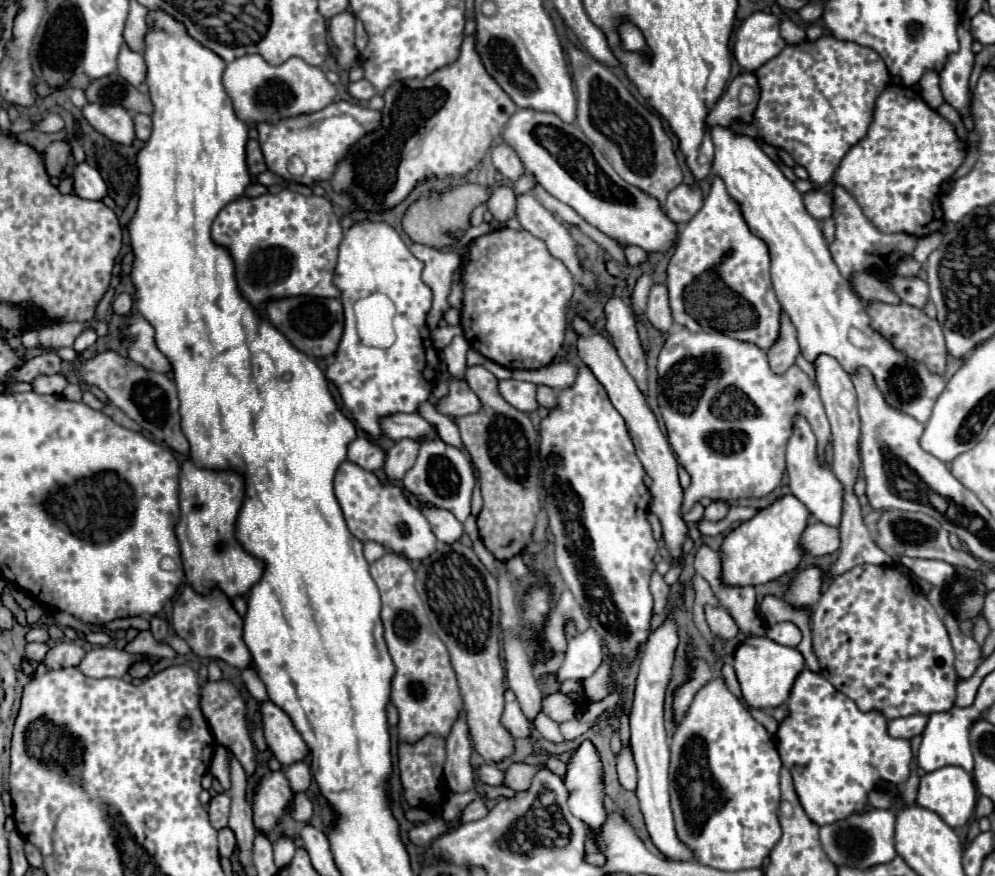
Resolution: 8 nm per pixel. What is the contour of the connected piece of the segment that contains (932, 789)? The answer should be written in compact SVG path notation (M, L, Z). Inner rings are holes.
M954 765L926 773L920 777L920 783L918 783L916 805L924 807L928 811L934 811L936 815L940 815L944 819L944 823L948 823L954 829L962 827L968 823L968 819L974 813L974 805L976 805L974 779L968 771L964 771L962 767L954 767Z

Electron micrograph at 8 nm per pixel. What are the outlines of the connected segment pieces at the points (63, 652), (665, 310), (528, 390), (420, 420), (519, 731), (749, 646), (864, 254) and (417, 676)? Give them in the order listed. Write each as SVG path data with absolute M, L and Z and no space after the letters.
M62 641L50 647L50 651L44 657L44 663L58 671L58 669L66 669L66 667L76 667L78 661L84 657L84 649L76 643L76 641Z
M654 285L648 297L648 309L646 309L646 317L648 321L660 329L662 333L666 333L672 327L672 315L670 315L670 307L668 307L668 289L666 285Z
M506 379L500 381L500 393L502 397L516 409L530 413L538 409L538 401L536 401L536 385L534 383L526 383L526 381L516 381L516 379Z
M396 413L394 417L386 417L386 419L382 419L382 429L394 441L400 441L400 439L434 441L434 439L438 439L434 425L418 413L412 413L412 415Z
M508 689L504 693L506 697L506 707L504 707L504 713L502 713L502 723L504 727L516 737L516 739L524 739L524 737L530 737L534 733L534 727L532 727L532 721L522 713L520 705L518 705L518 699L514 697L514 693Z
M750 635L736 647L734 653L734 671L742 689L742 697L750 707L756 709L768 709L768 707L778 707L782 705L792 689L792 683L796 675L804 669L804 657L798 649L780 645L766 635Z
M840 185L834 187L832 191L834 195L834 211L832 211L832 219L836 223L836 235L834 241L830 243L830 253L834 263L838 265L840 273L844 279L852 281L854 273L870 273L870 271L878 271L880 279L886 283L888 289L892 289L892 277L896 275L894 269L900 261L910 259L914 249L916 249L916 237L910 237L906 233L882 233L878 231L860 211L858 201Z
M386 553L370 565L370 575L382 597L382 625L388 653L396 673L392 677L390 701L398 709L400 739L414 743L426 733L446 737L462 707L456 673L450 665L448 651L426 617L424 605L414 587L416 573L410 561L398 553Z

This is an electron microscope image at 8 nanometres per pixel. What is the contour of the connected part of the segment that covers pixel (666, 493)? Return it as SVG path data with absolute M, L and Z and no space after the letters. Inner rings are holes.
M576 315L572 321L574 333L578 335L576 339L576 349L578 349L578 359L582 365L586 365L594 377L604 385L610 403L614 405L614 409L624 417L626 421L626 429L628 435L636 447L636 455L640 459L640 463L644 465L644 471L652 477L652 485L650 485L650 511L654 515L658 515L660 523L662 523L662 533L664 533L664 541L666 547L670 551L670 557L680 559L682 557L682 543L686 539L686 523L682 521L680 515L680 505L682 505L682 487L678 483L678 461L676 455L668 443L668 439L662 435L654 413L650 411L644 395L640 393L640 389L636 387L636 381L630 377L630 373L626 371L624 363L620 361L616 349L612 347L612 343L582 315Z

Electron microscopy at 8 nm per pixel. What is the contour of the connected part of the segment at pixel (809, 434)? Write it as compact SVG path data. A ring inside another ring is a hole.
M802 415L794 417L792 437L788 439L788 445L786 445L786 471L790 477L790 493L796 495L820 523L838 525L840 517L842 517L844 485L834 475L834 471L820 461L816 435L814 435L810 423L806 421L806 417L802 417Z

